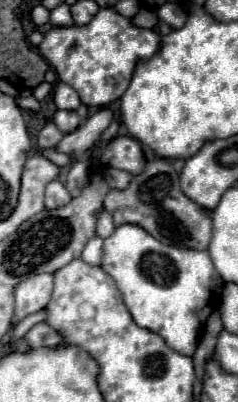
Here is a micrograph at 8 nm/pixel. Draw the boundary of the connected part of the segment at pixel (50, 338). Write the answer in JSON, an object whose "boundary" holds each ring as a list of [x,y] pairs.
{"boundary":[[[45,321],[43,323],[37,323],[29,329],[27,333],[27,343],[29,347],[41,347],[41,345],[47,345],[47,347],[55,347],[63,341],[63,335],[53,329],[51,325],[47,325]]]}

